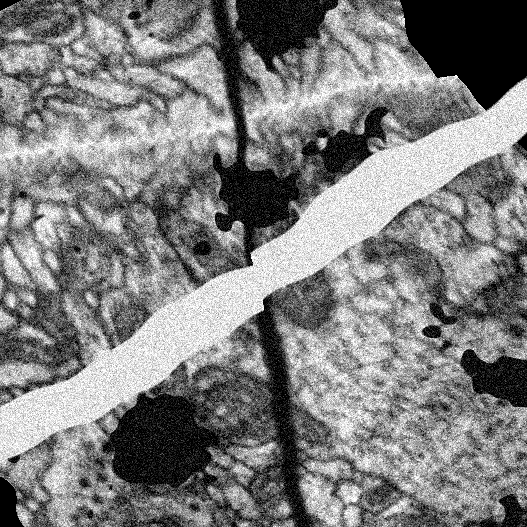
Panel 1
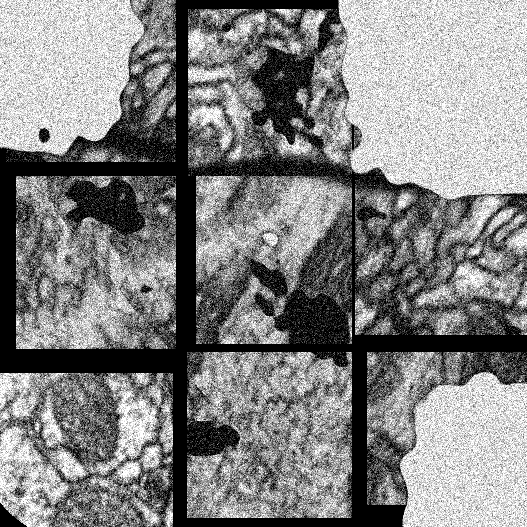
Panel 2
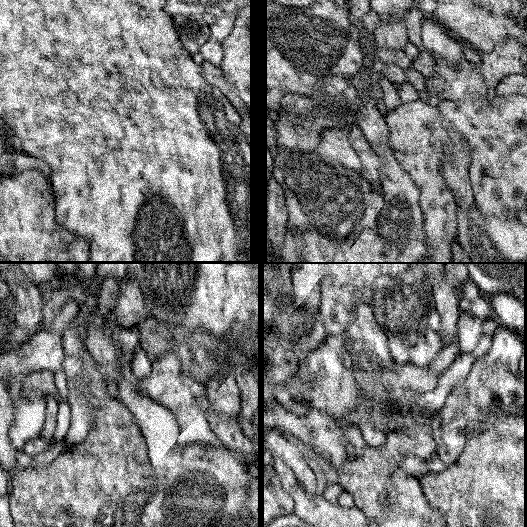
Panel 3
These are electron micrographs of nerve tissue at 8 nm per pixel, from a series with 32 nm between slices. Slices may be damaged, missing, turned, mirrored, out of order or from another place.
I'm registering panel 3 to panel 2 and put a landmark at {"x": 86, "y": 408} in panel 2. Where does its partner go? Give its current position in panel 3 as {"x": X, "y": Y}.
{"x": 313, "y": 44}

